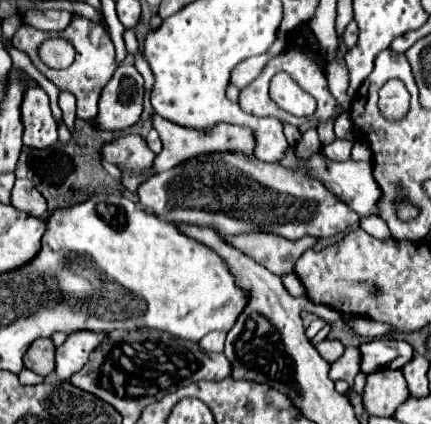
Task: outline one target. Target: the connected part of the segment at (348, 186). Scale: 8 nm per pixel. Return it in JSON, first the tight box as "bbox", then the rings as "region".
{"bbox":[283,148,381,216],"region":[[[293,148],[291,152],[287,152],[287,160],[283,160],[285,168],[299,168],[305,166],[311,170],[313,176],[319,176],[319,180],[323,180],[323,184],[327,184],[327,188],[331,188],[331,192],[335,192],[335,196],[339,196],[339,200],[343,200],[345,204],[349,204],[349,208],[353,208],[355,212],[359,212],[359,216],[379,216],[379,208],[377,202],[381,200],[381,188],[373,178],[373,164],[371,162],[331,162],[321,154],[315,154],[309,162],[297,162]]]}

